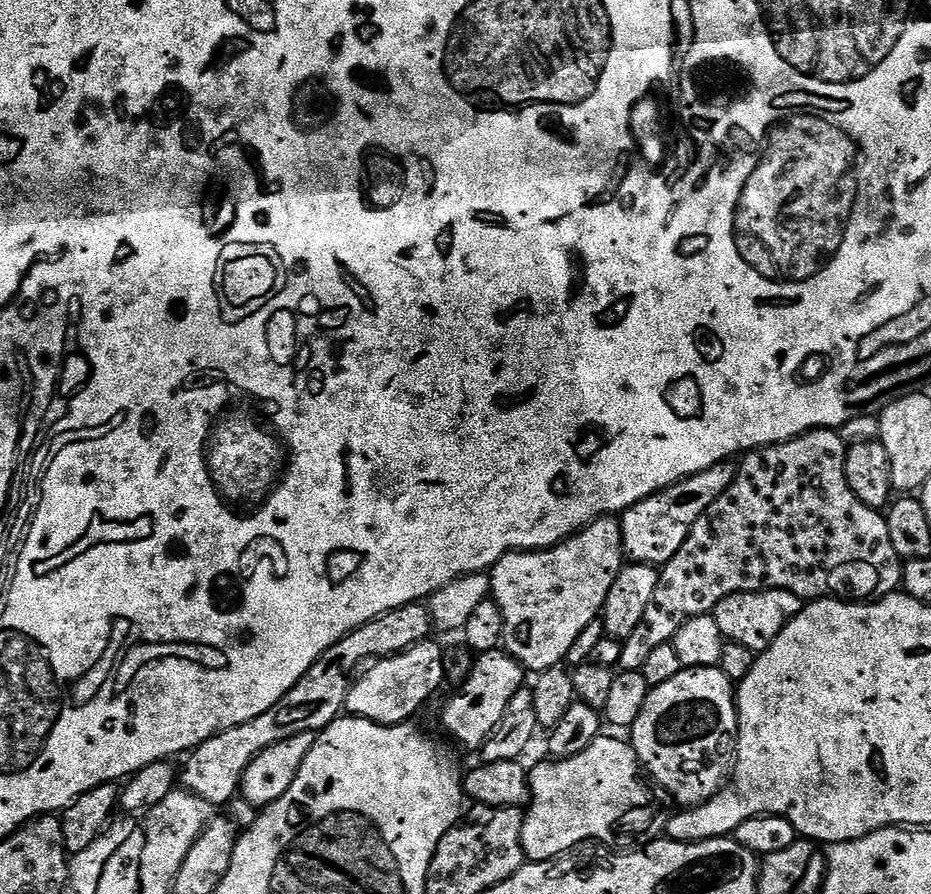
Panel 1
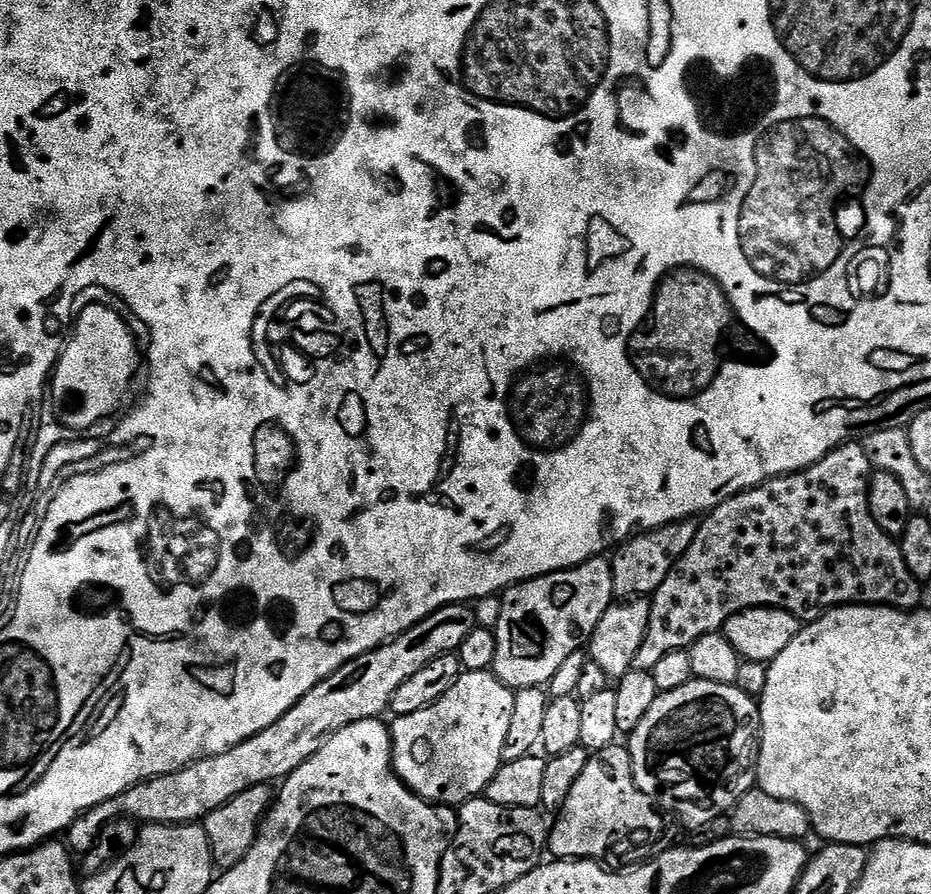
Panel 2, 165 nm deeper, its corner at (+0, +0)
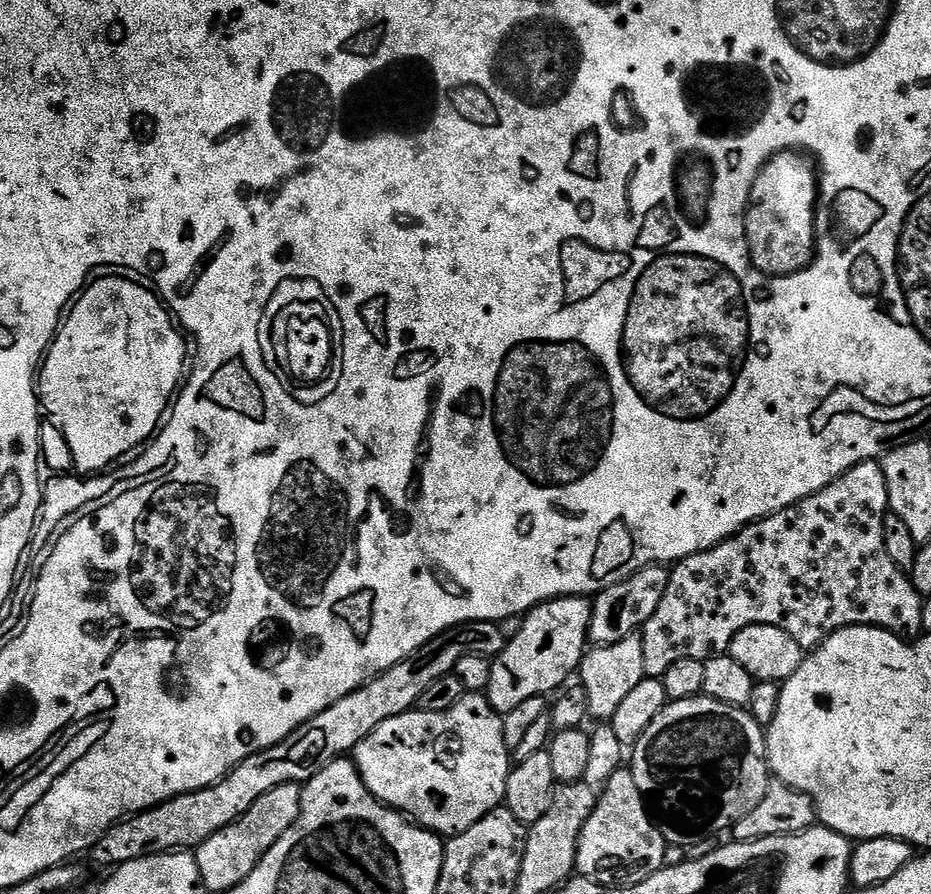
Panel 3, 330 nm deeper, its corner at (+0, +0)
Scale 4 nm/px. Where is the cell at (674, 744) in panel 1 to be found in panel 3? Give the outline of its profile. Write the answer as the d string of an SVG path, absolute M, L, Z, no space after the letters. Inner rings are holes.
M703 694L665 704L658 718L646 726L646 734L638 738L630 758L631 754L630 771L634 782L638 782L638 790L644 793L653 809L664 812L658 816L664 839L669 845L677 844L680 848L700 844L719 832L727 833L766 798L770 783L768 741L762 725L754 722L747 707L730 706Z

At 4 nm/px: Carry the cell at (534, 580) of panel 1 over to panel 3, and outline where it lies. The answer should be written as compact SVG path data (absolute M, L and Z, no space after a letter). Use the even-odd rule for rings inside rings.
M558 596L554 600L548 600L536 608L531 608L519 621L520 629L513 636L511 633L502 654L492 660L490 686L486 693L492 709L503 714L514 710L514 706L522 706L522 702L526 702L526 698L547 697L548 692L555 693L557 690L563 689L569 683L568 675L571 672L573 675L579 669L580 660L589 647L588 627L591 621L592 606L583 596Z

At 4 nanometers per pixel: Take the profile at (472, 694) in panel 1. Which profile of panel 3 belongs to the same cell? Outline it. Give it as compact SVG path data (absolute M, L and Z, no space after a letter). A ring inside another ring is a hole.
M465 694L445 712L413 710L382 722L382 726L358 742L354 763L362 782L370 794L374 794L374 798L404 813L421 828L429 828L441 837L451 838L457 832L470 830L474 822L504 804L510 771L510 749L502 738L503 725L501 713L492 709L487 695Z

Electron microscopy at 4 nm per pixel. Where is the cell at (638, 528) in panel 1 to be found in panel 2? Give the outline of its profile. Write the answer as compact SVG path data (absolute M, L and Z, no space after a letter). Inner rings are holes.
M695 519L682 520L679 524L667 524L661 528L641 531L624 541L615 549L611 557L612 577L616 596L624 600L651 597L652 593L666 582L666 574L674 570L678 558L690 550L690 542L694 542L694 534L698 527Z

